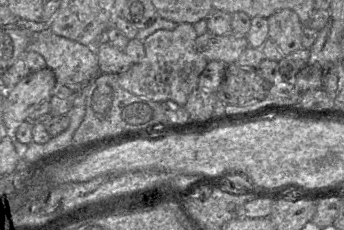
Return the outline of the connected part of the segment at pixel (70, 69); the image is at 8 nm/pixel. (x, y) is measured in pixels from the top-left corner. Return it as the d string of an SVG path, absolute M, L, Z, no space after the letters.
M17 20L16 26L23 27L33 33L26 51L34 51L43 56L47 67L55 74L57 86L85 86L100 73L95 47L85 46L79 42L54 34L49 30L48 23L45 21Z

